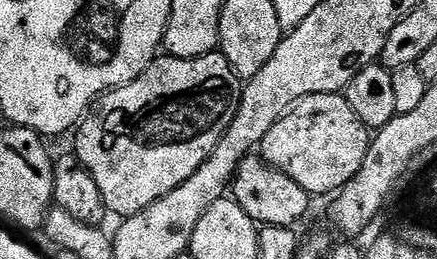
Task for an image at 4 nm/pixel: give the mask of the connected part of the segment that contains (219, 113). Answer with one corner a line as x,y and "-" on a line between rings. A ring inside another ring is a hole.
222,53
197,59
160,55
137,79
95,98
74,130
74,156
93,175
108,214
126,219
169,195
217,147
237,115
243,85

